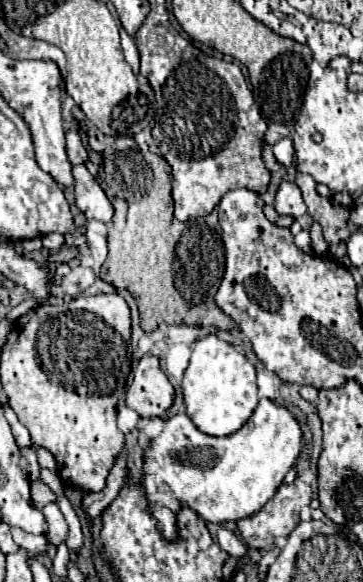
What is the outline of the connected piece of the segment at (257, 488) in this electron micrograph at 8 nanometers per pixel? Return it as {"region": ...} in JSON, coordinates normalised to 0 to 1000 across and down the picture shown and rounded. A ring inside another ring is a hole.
{"region":[[[719,686],[686,723],[625,751],[587,751],[543,737],[543,730],[521,720],[521,713],[477,713],[455,723],[455,734],[433,754],[416,758],[399,775],[399,823],[394,844],[405,847],[416,881],[438,895],[438,912],[449,912],[455,926],[482,926],[482,892],[488,878],[515,868],[554,892],[614,899],[614,895],[658,895],[664,888],[702,885],[763,844],[769,830],[807,802],[824,775],[829,775],[835,741],[813,713],[785,699],[763,696],[747,686]]]}

